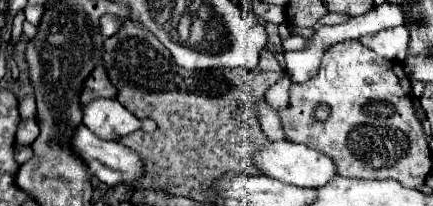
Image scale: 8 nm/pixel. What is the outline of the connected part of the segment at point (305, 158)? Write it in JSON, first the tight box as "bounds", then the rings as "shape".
{"bounds":[256,141,338,187],"shape":[[[274,141],[274,143],[264,145],[260,151],[256,151],[256,167],[272,179],[298,185],[298,187],[324,187],[338,173],[330,157],[326,157],[324,153],[316,149],[308,149],[306,145],[296,145],[290,141]]]}

